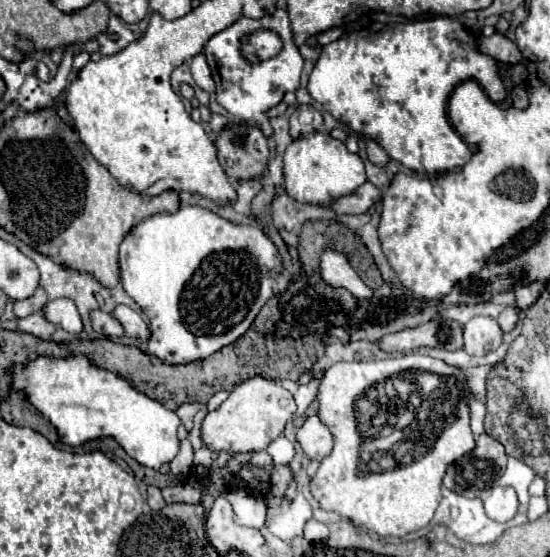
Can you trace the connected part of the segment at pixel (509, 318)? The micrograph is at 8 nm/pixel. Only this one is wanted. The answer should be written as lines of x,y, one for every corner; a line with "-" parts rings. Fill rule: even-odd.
515,308
503,310
503,312
499,314
497,322
499,322
499,326
501,326
503,332
511,332
511,330
515,328
515,324
517,324
517,310
515,310

